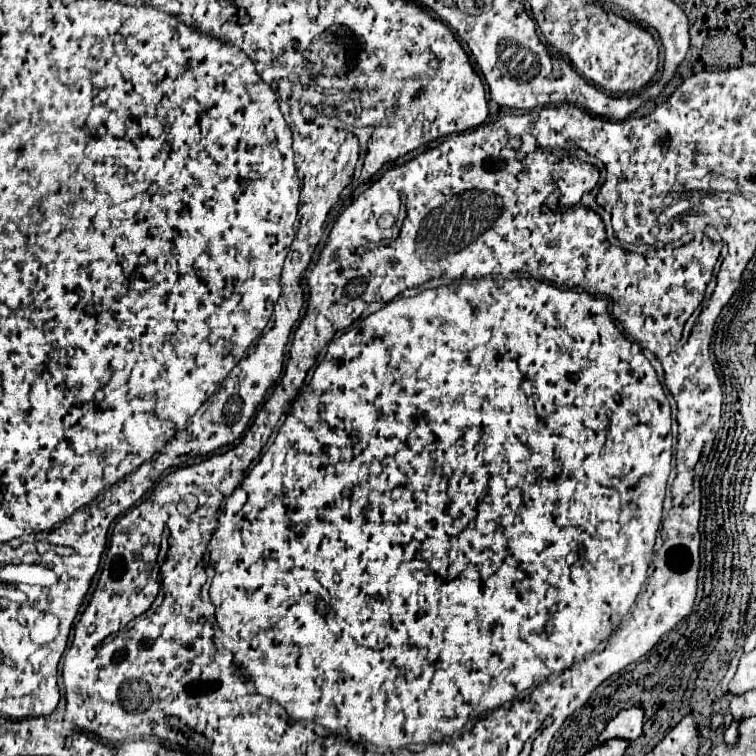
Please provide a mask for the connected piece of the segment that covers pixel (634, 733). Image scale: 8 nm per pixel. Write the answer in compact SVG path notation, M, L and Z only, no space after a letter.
M629 708L621 710L599 734L599 744L611 740L611 738L623 738L623 740L637 740L641 736L643 726L643 710L641 708Z

